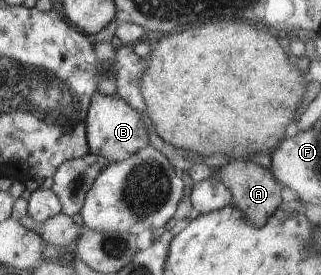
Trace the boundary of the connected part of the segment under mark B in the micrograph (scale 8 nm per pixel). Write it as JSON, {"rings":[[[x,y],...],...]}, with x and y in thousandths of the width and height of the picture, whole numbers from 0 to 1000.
{"rings":[[[299,331],[283,356],[268,418],[268,509],[283,560],[302,560],[343,589],[377,585],[421,564],[467,520],[439,389],[411,393],[368,342],[318,342]]]}

